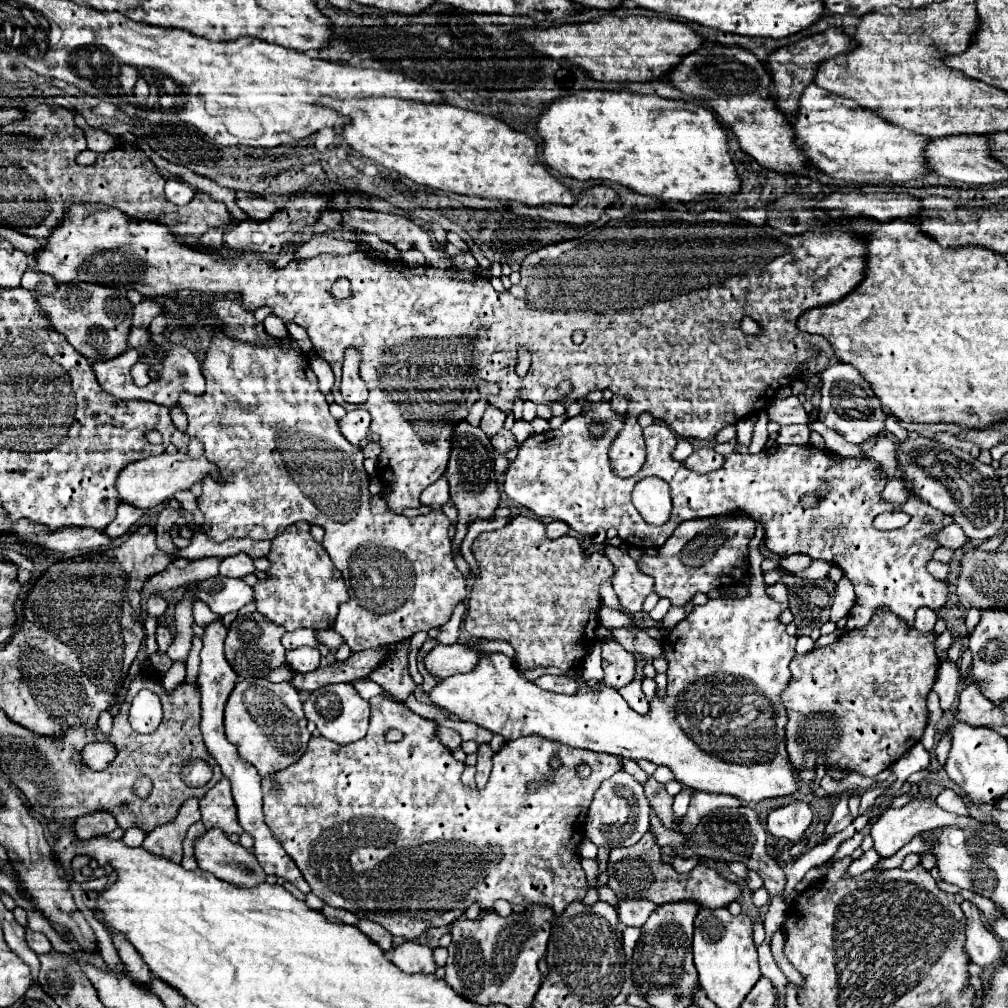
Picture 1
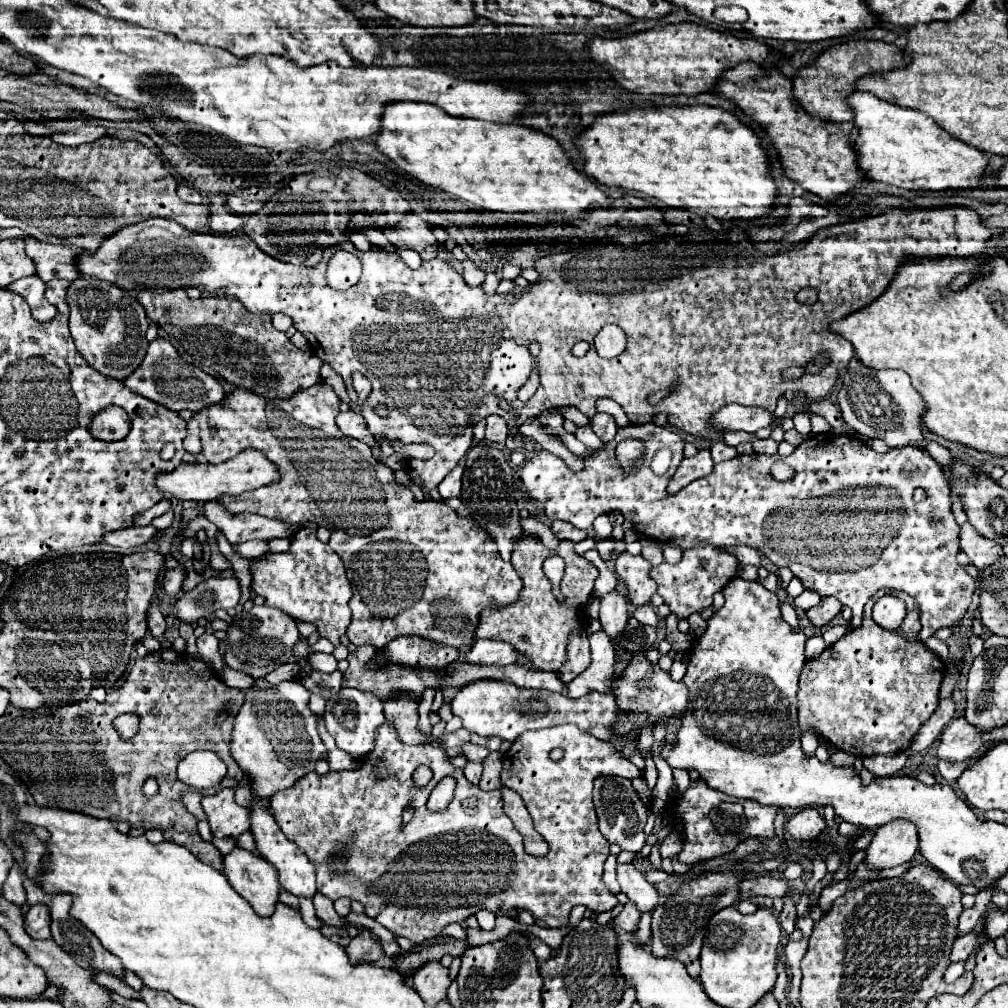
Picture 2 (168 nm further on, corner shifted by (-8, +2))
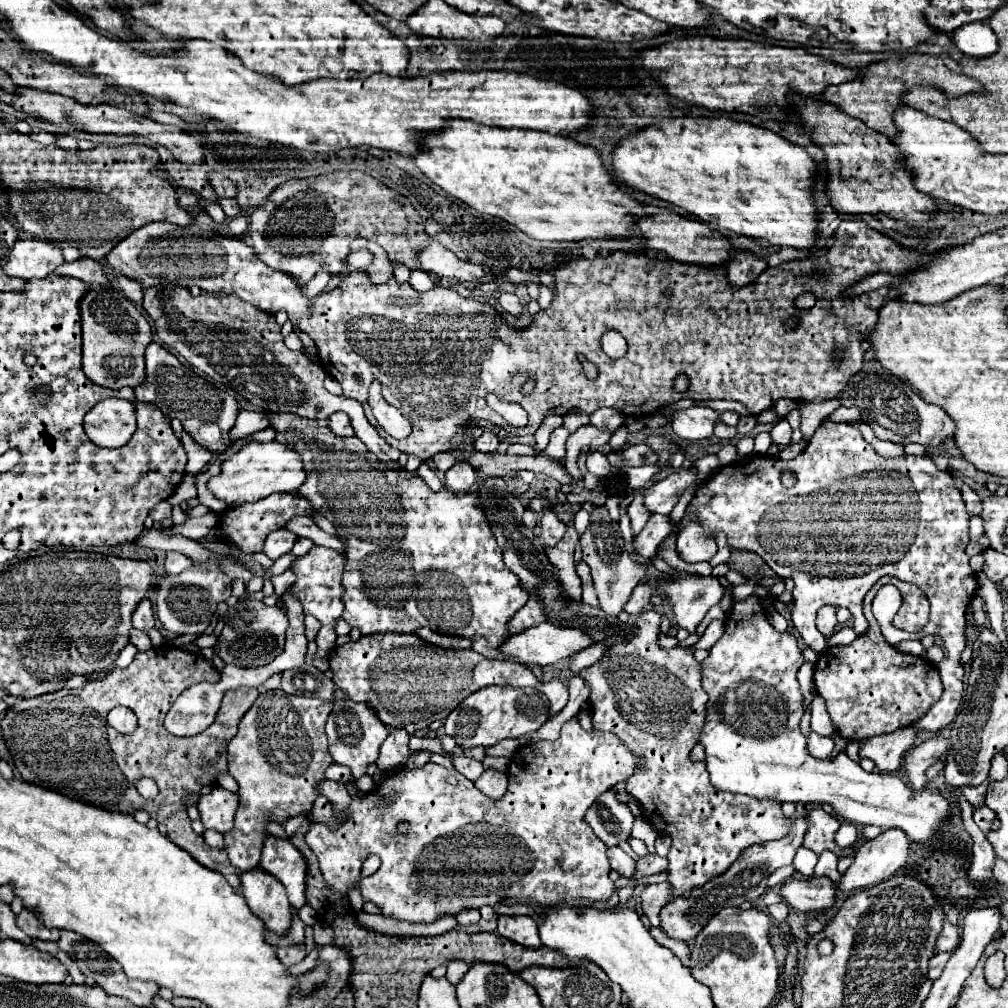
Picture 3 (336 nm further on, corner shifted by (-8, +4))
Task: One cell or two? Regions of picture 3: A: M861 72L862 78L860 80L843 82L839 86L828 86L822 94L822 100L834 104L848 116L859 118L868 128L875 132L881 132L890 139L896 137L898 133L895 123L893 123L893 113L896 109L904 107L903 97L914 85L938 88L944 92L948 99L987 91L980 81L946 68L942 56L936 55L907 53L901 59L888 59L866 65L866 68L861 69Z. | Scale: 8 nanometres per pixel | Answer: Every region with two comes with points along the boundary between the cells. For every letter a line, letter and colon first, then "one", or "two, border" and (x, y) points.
A: one

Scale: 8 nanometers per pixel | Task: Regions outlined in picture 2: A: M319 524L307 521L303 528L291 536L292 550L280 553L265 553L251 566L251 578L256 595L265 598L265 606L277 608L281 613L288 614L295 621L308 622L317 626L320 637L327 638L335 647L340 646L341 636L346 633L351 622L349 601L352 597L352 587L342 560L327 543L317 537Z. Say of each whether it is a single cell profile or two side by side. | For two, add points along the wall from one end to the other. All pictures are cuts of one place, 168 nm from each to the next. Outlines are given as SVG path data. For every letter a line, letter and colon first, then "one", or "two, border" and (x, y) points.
A: one

